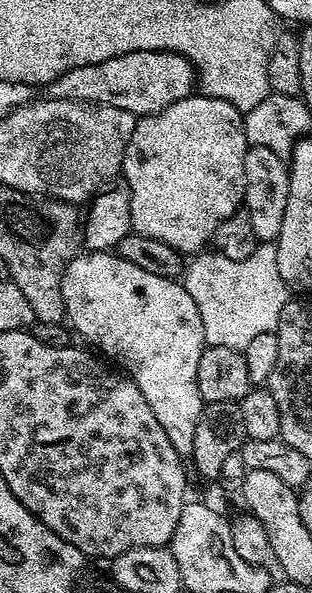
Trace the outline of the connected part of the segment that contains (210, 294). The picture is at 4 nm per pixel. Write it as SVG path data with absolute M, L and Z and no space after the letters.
M269 241L262 242L246 260L231 260L218 253L205 254L198 254L194 258L198 259L184 268L183 282L185 291L191 293L191 301L199 309L206 344L243 351L256 336L276 332L279 317L291 298L279 273L276 246Z

